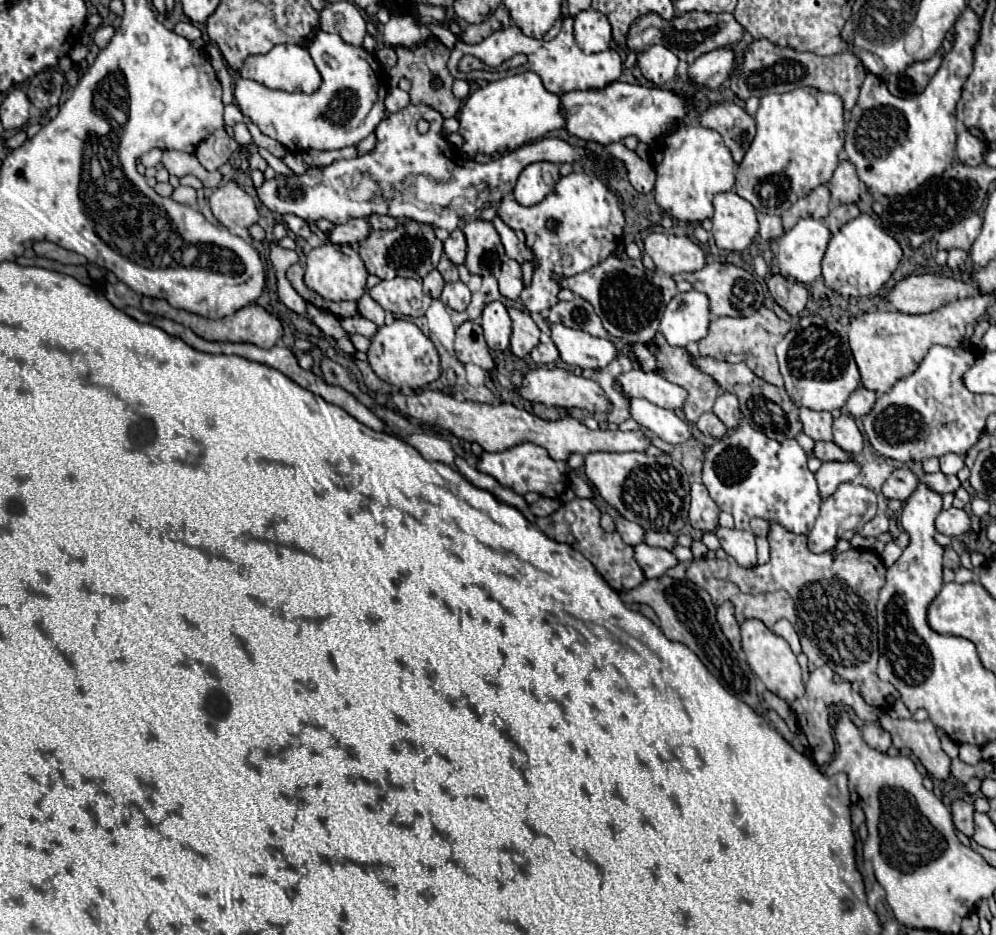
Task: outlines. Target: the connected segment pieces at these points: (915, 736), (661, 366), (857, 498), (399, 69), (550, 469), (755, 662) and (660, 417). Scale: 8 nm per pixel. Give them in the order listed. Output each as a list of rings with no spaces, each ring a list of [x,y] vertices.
[[[887,713],[881,715],[879,723],[883,725],[885,731],[891,733],[893,745],[895,747],[909,747],[913,755],[917,755],[923,763],[923,767],[933,775],[935,779],[949,779],[951,775],[951,759],[947,753],[941,749],[941,741],[937,737],[935,725],[925,719],[925,721],[915,721],[915,719],[893,719]]]
[[[657,333],[647,347],[649,347],[649,351],[657,357],[657,373],[659,373],[661,377],[665,377],[667,381],[677,383],[677,385],[681,385],[681,387],[685,387],[685,389],[689,391],[687,403],[685,403],[685,407],[683,407],[683,413],[685,413],[685,417],[689,419],[689,423],[695,423],[703,413],[707,413],[707,411],[713,409],[713,403],[715,403],[715,399],[719,397],[721,389],[719,389],[719,385],[715,383],[715,379],[711,379],[711,375],[707,375],[707,373],[703,373],[699,367],[695,367],[693,355],[691,355],[687,349],[683,349],[683,347],[671,347],[671,345],[663,339],[661,333]]]
[[[843,483],[837,491],[821,503],[821,513],[815,521],[813,531],[809,533],[809,549],[813,553],[825,553],[835,547],[839,541],[839,527],[849,515],[863,517],[863,513],[877,503],[877,497],[871,489]]]
[[[431,37],[425,43],[419,43],[415,47],[397,47],[395,51],[397,51],[399,61],[389,71],[388,78],[391,81],[388,81],[388,83],[399,83],[402,78],[409,79],[411,85],[413,85],[411,91],[409,91],[413,105],[427,105],[427,107],[433,107],[435,111],[439,111],[443,117],[455,117],[461,101],[451,91],[453,77],[447,69],[449,49],[437,37]]]
[[[521,443],[501,453],[483,453],[477,461],[477,469],[495,477],[503,487],[513,489],[519,495],[525,495],[529,491],[535,491],[543,497],[559,499],[567,487],[567,463],[555,461],[547,455],[545,449],[533,445],[533,443]]]
[[[747,619],[743,625],[741,625],[741,649],[747,657],[747,663],[751,667],[751,671],[763,681],[763,685],[779,695],[781,699],[785,699],[787,703],[803,697],[805,693],[805,685],[801,681],[801,669],[799,669],[799,663],[795,659],[795,655],[791,653],[789,645],[785,639],[777,637],[771,629],[767,629],[759,619]]]
[[[631,399],[629,401],[629,413],[631,417],[645,429],[653,431],[655,435],[659,435],[663,441],[667,443],[681,443],[687,441],[691,437],[691,429],[689,425],[677,417],[677,413],[657,407],[645,399]]]

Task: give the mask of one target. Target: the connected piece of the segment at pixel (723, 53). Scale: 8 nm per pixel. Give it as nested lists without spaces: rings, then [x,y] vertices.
[[[721,47],[709,51],[707,55],[701,55],[693,65],[689,65],[689,77],[699,85],[715,89],[729,77],[733,65],[735,65],[733,49]]]

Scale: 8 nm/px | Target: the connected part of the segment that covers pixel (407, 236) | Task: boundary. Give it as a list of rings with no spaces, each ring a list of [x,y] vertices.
[[[405,219],[391,231],[373,231],[365,241],[359,243],[359,255],[371,275],[379,279],[393,279],[393,277],[411,277],[423,279],[429,271],[433,271],[439,263],[443,253],[443,243],[435,237],[431,225],[421,225],[417,221]]]

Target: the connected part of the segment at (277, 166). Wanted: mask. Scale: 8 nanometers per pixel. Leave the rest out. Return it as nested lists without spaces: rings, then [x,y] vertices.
[[[263,148],[258,149],[259,154],[266,160],[268,165],[274,169],[277,175],[294,175],[293,171],[283,163],[281,158],[273,156],[268,150]]]

